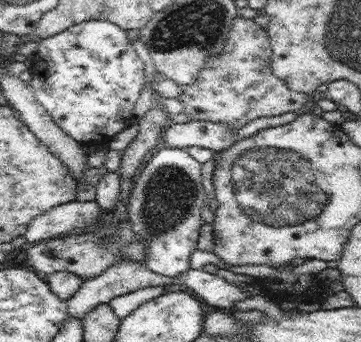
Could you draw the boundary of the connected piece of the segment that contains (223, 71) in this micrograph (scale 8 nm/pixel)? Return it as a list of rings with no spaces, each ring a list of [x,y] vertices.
[[[237,17],[234,20],[234,24],[229,32],[227,37],[225,46],[223,50],[216,56],[211,57],[202,68],[202,71],[199,73],[198,79],[196,83],[191,83],[190,85],[181,86],[181,94],[178,96],[178,100],[181,102],[181,106],[183,106],[182,112],[189,116],[189,120],[205,120],[209,122],[224,122],[229,125],[229,128],[232,130],[239,130],[239,128],[243,128],[245,124],[251,122],[251,120],[255,120],[255,118],[261,118],[261,116],[277,116],[282,115],[289,112],[297,112],[299,108],[305,106],[305,102],[308,101],[308,94],[291,90],[286,85],[285,81],[282,81],[274,72],[271,66],[271,58],[272,58],[272,46],[270,43],[269,35],[267,34],[267,29],[261,29],[261,26],[258,26],[253,19]]]

